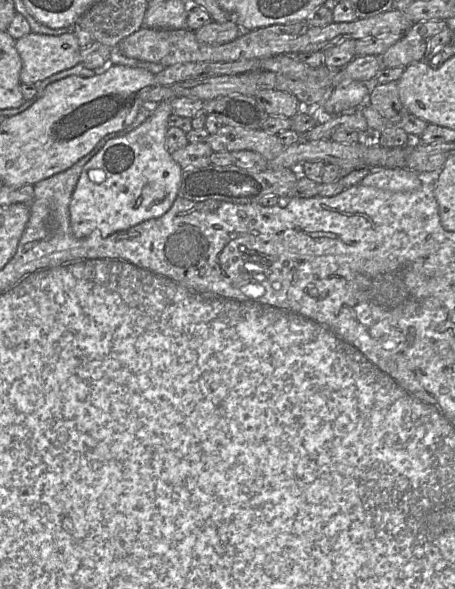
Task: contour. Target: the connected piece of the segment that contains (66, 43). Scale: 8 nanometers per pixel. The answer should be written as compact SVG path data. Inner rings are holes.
M73 31L59 36L31 32L16 40L16 49L22 60L23 84L41 82L81 62L81 47Z

